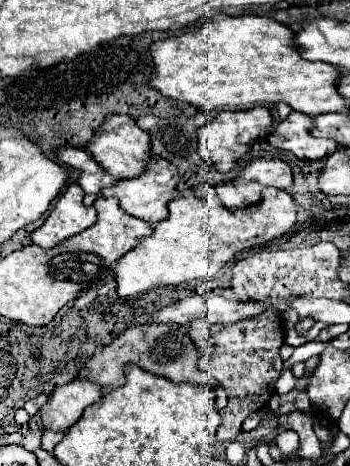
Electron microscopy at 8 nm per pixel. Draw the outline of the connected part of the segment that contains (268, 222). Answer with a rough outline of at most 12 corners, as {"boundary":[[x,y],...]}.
{"boundary":[[175,198],[115,270],[117,294],[209,280],[285,238],[295,200],[243,210]]}

